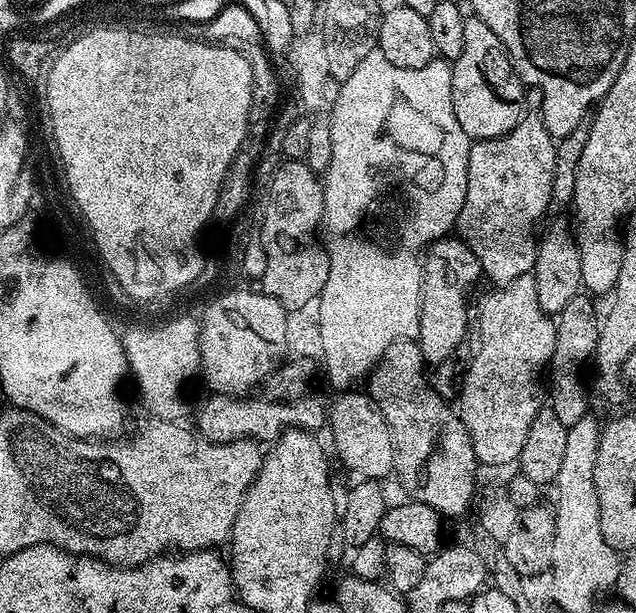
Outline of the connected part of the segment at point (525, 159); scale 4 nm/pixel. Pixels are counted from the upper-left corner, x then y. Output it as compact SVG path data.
M533 86L527 87L524 96L524 105L529 111L520 119L513 130L508 134L503 134L501 138L482 138L473 141L470 148L470 160L468 161L468 183L466 184L466 200L462 204L462 212L456 217L455 229L458 231L458 237L468 245L470 252L474 252L474 256L478 256L478 264L485 279L489 278L492 284L496 286L505 286L514 280L518 280L518 276L523 274L532 274L536 269L536 247L538 245L538 233L536 234L536 221L543 216L552 206L551 189L554 185L555 172L555 154L557 143L550 136L550 132L546 128L546 124L541 120L538 112L542 108L542 92Z

